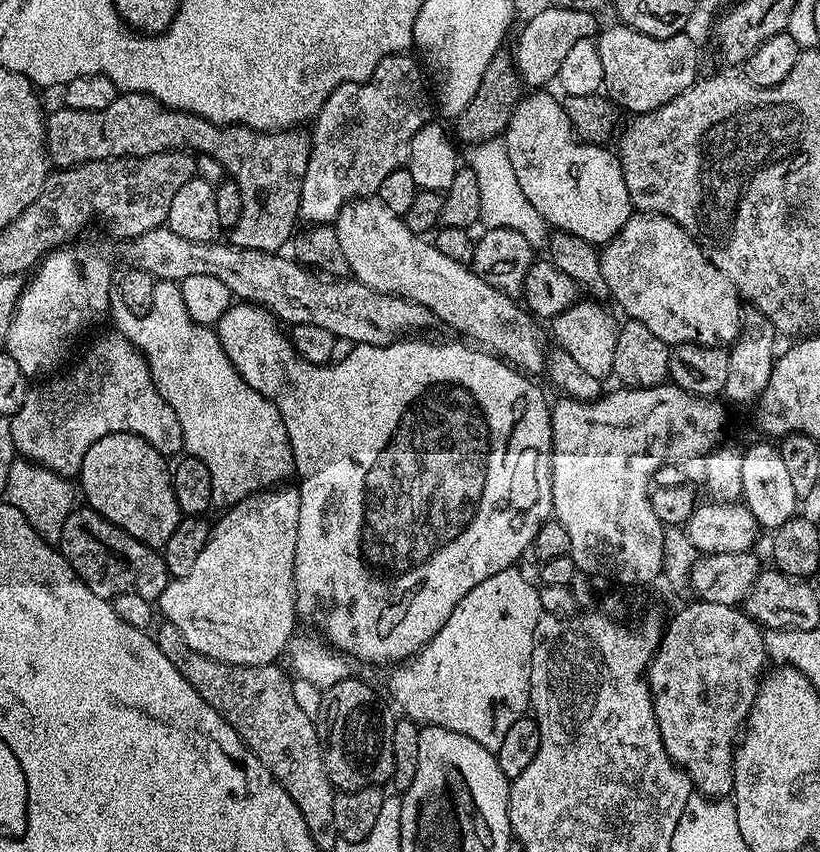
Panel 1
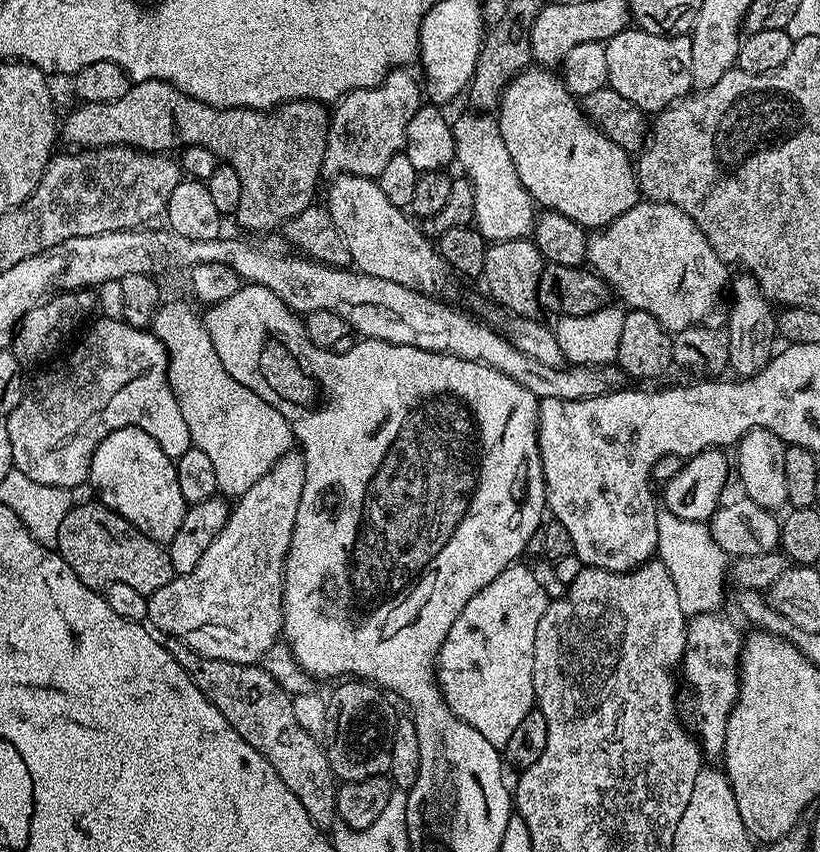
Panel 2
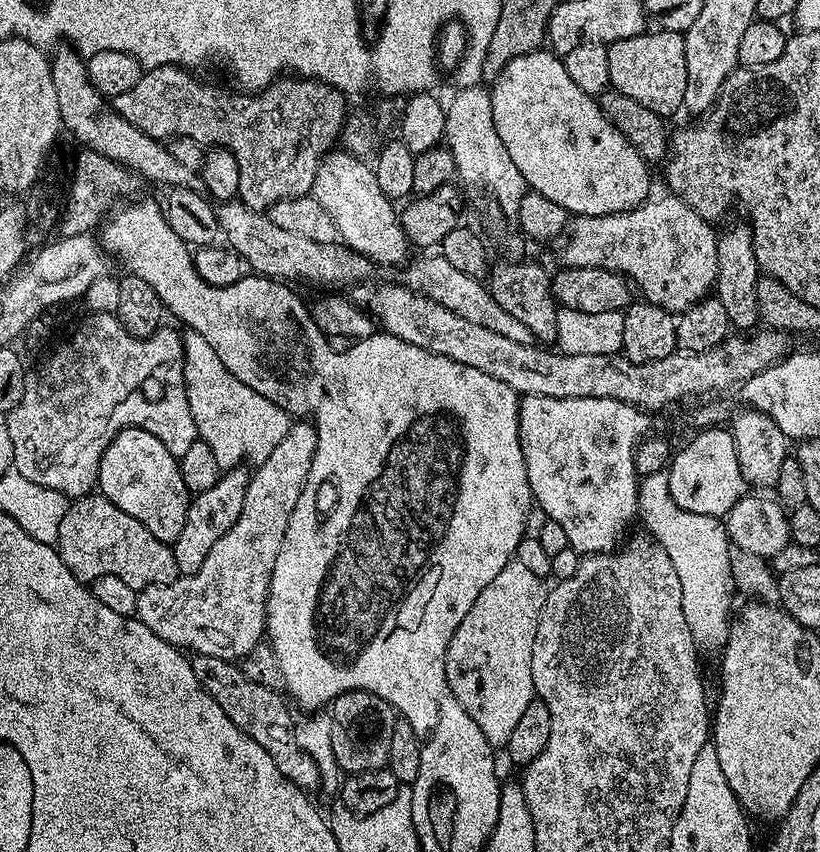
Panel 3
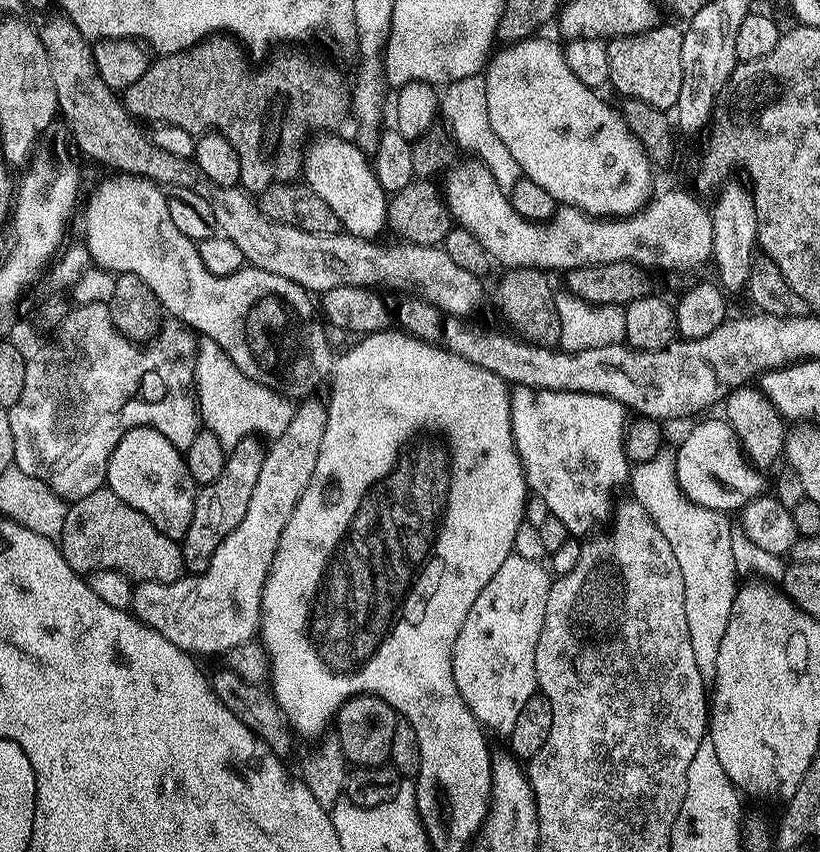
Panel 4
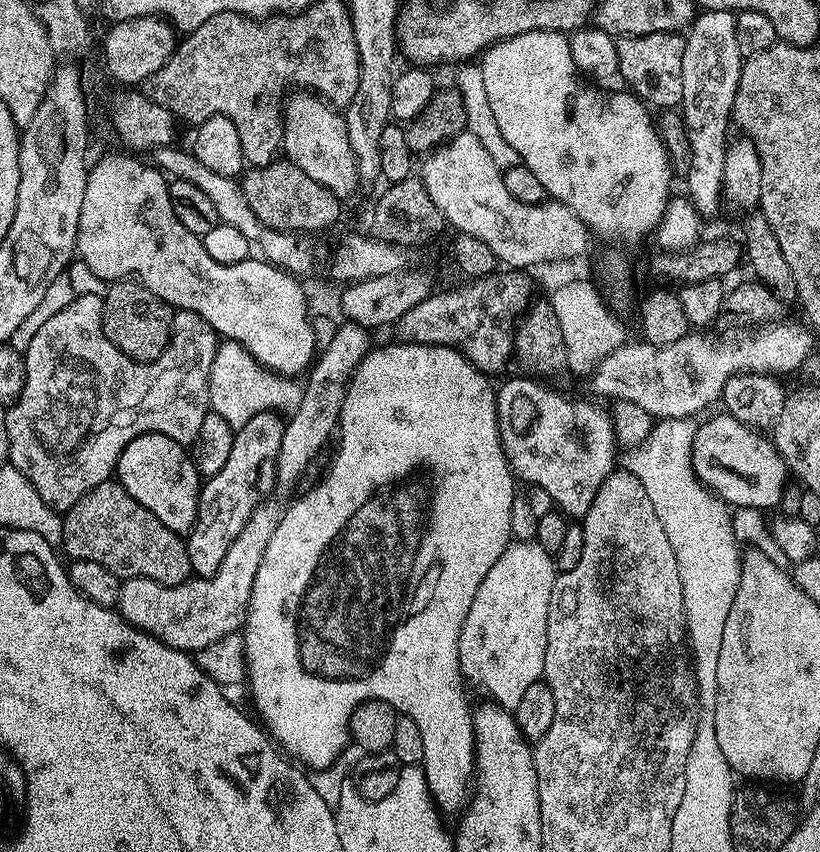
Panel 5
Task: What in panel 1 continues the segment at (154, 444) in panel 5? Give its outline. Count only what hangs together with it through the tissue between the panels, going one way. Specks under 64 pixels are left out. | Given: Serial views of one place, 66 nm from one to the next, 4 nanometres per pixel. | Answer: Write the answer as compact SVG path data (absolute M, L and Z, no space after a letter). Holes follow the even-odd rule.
M111 432L106 438L98 438L86 450L86 458L82 458L78 488L87 507L138 538L138 542L157 550L170 542L170 534L174 534L182 519L174 498L169 461L153 444L134 432Z

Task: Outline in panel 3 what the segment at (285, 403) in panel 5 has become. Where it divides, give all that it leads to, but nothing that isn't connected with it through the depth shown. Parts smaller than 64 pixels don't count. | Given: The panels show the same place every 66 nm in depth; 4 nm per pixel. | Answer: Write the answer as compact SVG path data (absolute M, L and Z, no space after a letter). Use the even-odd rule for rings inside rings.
M188 330L183 333L182 339L184 385L186 398L190 402L190 414L194 414L197 437L214 450L222 470L241 467L245 463L244 456L249 456L253 465L260 464L286 436L292 423L291 415L270 402L270 398L262 398L258 390L238 382L202 334Z

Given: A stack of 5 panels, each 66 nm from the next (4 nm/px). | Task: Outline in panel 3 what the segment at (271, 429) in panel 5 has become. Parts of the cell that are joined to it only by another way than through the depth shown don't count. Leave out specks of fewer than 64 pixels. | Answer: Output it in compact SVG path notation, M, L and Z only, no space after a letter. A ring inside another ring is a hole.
M247 467L227 469L210 486L210 490L202 490L191 497L188 513L186 514L186 526L182 526L182 534L172 543L174 562L178 562L178 570L181 576L193 576L202 570L202 562L206 562L206 554L214 550L214 542L238 522L238 514L242 514L242 502L246 502L246 490L250 479Z

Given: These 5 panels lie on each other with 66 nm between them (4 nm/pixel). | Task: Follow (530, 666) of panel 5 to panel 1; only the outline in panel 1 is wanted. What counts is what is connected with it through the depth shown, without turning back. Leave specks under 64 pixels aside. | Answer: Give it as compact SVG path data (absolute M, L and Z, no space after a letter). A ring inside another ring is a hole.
M513 566L498 570L498 574L490 574L486 582L478 582L478 586L474 586L458 606L454 606L454 614L446 618L442 630L430 638L426 647L389 671L393 672L388 676L387 695L394 704L396 699L395 707L400 707L407 719L421 726L433 724L466 734L466 738L474 738L474 742L495 753L498 746L502 746L502 738L506 738L506 730L510 730L510 726L529 711L534 630L545 610L539 600L540 588L535 583L532 585L518 569Z

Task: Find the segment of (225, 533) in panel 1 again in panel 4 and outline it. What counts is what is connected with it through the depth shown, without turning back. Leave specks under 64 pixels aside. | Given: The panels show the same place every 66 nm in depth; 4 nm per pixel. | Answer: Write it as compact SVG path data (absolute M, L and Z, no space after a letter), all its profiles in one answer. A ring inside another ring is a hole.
M301 399L295 405L290 426L267 445L262 470L258 470L258 482L254 482L254 494L250 494L250 506L246 506L242 522L238 522L238 526L234 526L234 530L230 530L228 537L220 543L218 550L214 550L210 566L206 566L202 573L185 574L169 584L145 580L133 587L130 609L132 615L141 620L147 628L158 630L162 638L174 642L174 646L178 646L182 651L197 657L212 656L215 652L227 654L230 649L249 643L257 635L260 627L262 590L270 566L274 562L282 530L286 522L290 522L290 514L294 514L298 498L302 498L306 486L310 486L314 466L318 466L318 450L322 450L322 438L326 438L328 406L323 399L316 399Z

